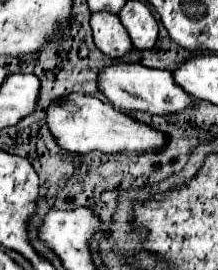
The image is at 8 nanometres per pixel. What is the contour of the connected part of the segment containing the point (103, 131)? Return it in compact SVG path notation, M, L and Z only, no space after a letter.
M69 94L63 100L55 100L45 110L47 126L57 142L59 148L67 152L89 152L89 150L103 150L103 152L147 152L159 150L165 144L165 136L147 128L143 122L133 120L125 112L117 110L109 102L103 102L95 96L83 94Z

